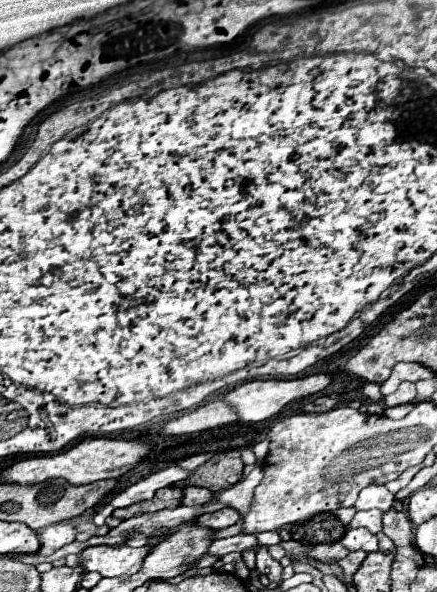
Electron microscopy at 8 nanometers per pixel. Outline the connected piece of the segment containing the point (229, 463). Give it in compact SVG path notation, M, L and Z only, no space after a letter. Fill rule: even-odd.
M237 450L215 454L211 460L207 460L203 466L199 466L187 480L183 480L179 486L201 486L209 488L211 492L225 490L233 484L237 484L243 478L243 462Z

